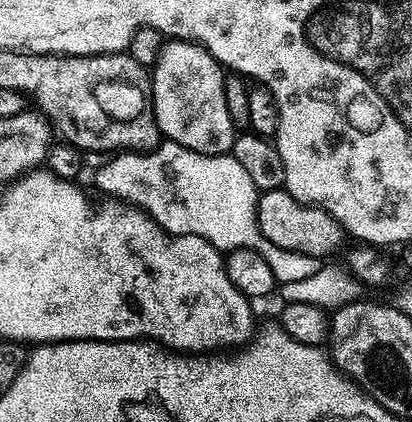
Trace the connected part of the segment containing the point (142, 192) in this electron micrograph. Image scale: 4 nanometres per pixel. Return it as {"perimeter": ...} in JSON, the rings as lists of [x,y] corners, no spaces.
{"perimeter":[[[165,140],[152,152],[125,150],[108,160],[95,174],[95,184],[103,191],[100,193],[140,208],[173,236],[201,237],[220,252],[241,247],[253,249],[278,280],[286,277],[285,262],[296,260],[297,254],[263,236],[258,222],[259,189],[230,153],[199,154]]]}

